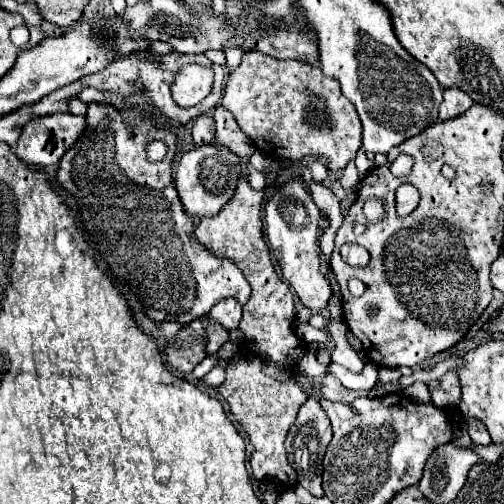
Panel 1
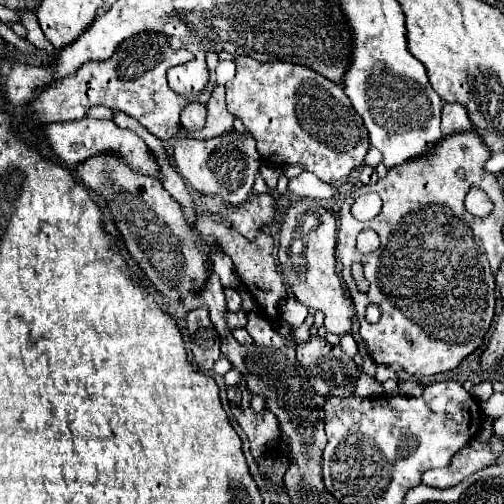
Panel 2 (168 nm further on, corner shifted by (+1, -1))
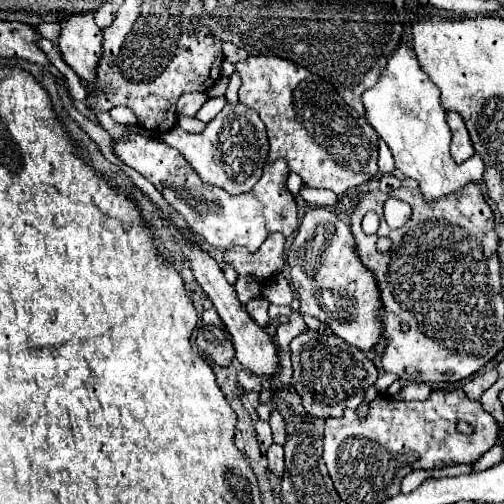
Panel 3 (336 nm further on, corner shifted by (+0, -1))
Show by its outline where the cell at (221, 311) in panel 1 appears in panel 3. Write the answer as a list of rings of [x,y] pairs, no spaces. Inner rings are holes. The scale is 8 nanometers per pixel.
[[[238,277],[238,281],[234,283],[236,295],[240,299],[242,305],[246,305],[250,299],[256,299],[260,295],[260,283],[254,277]]]

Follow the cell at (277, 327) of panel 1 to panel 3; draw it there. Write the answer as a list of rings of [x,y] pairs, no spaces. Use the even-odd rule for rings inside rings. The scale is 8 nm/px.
[[[270,235],[256,253],[232,247],[224,251],[224,261],[234,265],[238,275],[252,275],[258,283],[268,283],[284,269],[284,235]]]

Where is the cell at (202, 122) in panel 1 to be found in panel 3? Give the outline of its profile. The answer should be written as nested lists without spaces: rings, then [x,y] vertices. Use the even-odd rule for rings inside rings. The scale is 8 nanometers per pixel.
[[[184,93],[178,99],[178,115],[194,117],[202,109],[202,105],[206,101],[208,101],[208,95],[206,93]]]

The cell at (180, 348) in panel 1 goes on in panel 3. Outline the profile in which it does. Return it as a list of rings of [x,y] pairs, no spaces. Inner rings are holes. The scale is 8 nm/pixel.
[[[206,309],[202,313],[202,325],[198,329],[196,347],[204,353],[206,359],[220,367],[228,367],[234,359],[234,347],[230,333],[226,331],[224,323],[220,321],[216,309]]]

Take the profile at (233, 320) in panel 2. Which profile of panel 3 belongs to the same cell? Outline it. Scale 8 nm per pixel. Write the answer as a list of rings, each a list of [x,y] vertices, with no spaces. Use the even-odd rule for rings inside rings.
[[[258,297],[258,299],[254,299],[254,301],[250,301],[248,305],[246,305],[246,311],[248,311],[248,315],[252,315],[252,319],[260,325],[260,327],[266,327],[266,323],[268,323],[268,301],[264,299],[264,297]]]

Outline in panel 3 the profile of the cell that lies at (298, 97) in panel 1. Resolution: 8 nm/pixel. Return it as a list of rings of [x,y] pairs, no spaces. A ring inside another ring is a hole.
[[[266,55],[248,57],[236,63],[236,73],[242,79],[242,85],[238,89],[240,103],[254,109],[266,125],[268,141],[270,141],[268,163],[274,163],[276,159],[284,159],[288,163],[288,169],[296,171],[304,179],[306,187],[330,189],[336,195],[366,183],[378,173],[376,131],[368,125],[364,117],[360,117],[352,107],[348,107],[344,99],[340,99],[340,95],[330,83],[326,83],[318,75],[306,71],[304,67],[292,61],[286,61],[280,57],[266,57]]]

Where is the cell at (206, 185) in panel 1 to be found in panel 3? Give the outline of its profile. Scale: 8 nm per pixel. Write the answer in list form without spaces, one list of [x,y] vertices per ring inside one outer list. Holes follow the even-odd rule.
[[[242,103],[226,105],[200,135],[192,135],[180,127],[174,127],[162,135],[162,141],[178,149],[204,183],[222,187],[230,195],[250,191],[258,183],[268,157],[268,137],[264,123],[256,111],[244,107]]]

